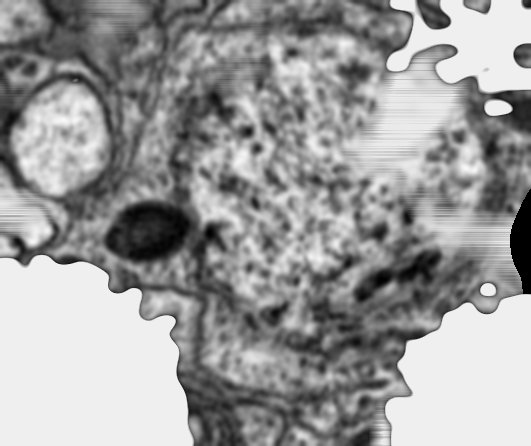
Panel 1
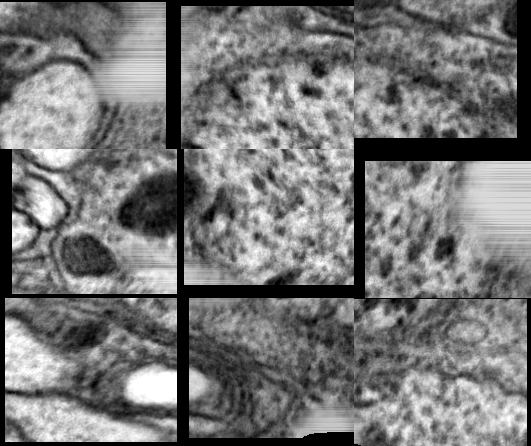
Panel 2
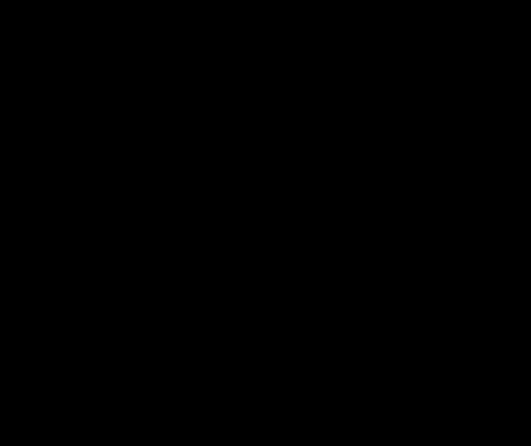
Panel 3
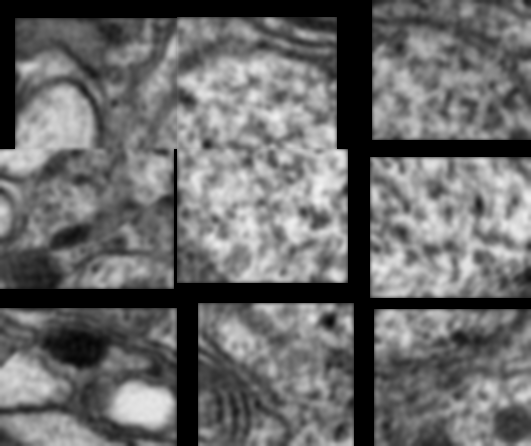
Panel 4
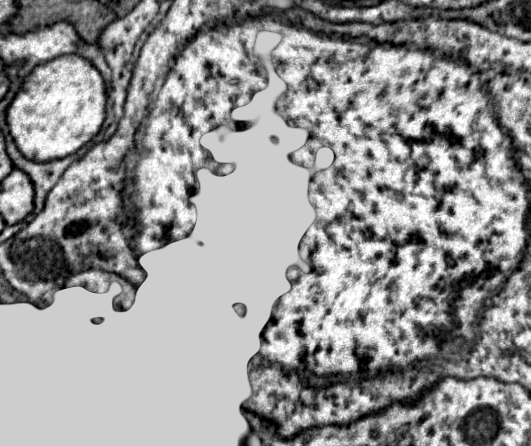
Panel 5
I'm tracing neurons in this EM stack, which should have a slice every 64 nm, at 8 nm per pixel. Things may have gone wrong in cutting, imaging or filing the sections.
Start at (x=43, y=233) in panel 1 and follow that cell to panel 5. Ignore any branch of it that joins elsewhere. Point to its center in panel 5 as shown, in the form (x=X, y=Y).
(x=14, y=196)

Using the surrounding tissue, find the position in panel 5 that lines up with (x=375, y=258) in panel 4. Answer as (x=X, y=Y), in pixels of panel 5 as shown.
(x=347, y=258)

